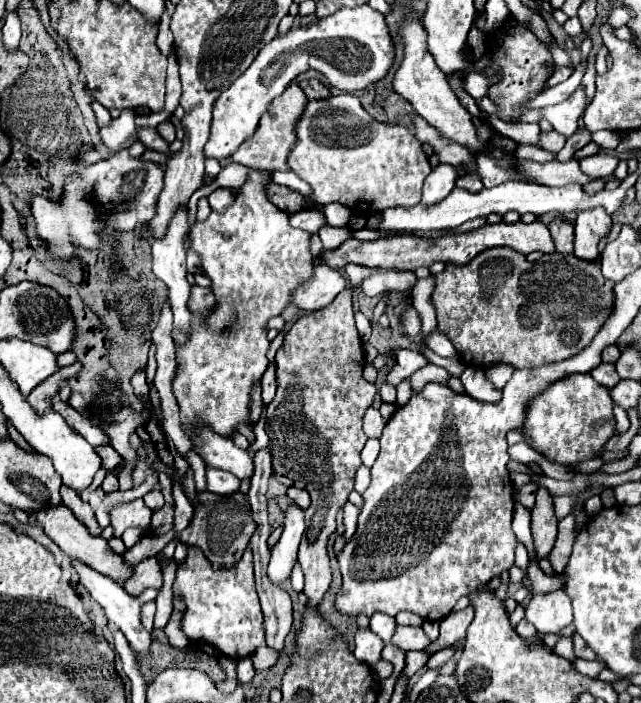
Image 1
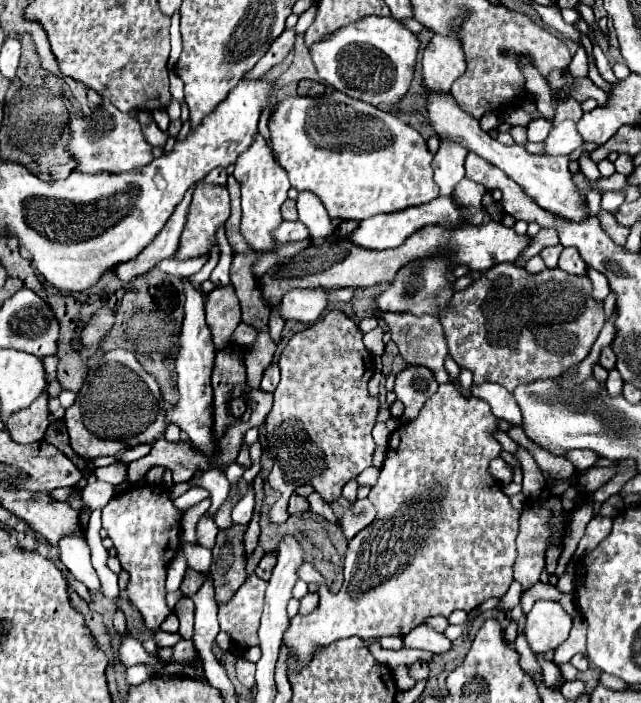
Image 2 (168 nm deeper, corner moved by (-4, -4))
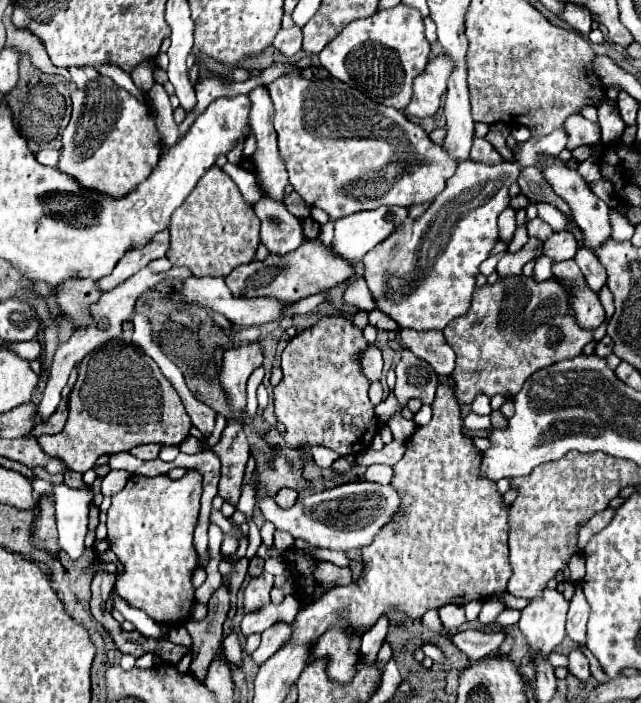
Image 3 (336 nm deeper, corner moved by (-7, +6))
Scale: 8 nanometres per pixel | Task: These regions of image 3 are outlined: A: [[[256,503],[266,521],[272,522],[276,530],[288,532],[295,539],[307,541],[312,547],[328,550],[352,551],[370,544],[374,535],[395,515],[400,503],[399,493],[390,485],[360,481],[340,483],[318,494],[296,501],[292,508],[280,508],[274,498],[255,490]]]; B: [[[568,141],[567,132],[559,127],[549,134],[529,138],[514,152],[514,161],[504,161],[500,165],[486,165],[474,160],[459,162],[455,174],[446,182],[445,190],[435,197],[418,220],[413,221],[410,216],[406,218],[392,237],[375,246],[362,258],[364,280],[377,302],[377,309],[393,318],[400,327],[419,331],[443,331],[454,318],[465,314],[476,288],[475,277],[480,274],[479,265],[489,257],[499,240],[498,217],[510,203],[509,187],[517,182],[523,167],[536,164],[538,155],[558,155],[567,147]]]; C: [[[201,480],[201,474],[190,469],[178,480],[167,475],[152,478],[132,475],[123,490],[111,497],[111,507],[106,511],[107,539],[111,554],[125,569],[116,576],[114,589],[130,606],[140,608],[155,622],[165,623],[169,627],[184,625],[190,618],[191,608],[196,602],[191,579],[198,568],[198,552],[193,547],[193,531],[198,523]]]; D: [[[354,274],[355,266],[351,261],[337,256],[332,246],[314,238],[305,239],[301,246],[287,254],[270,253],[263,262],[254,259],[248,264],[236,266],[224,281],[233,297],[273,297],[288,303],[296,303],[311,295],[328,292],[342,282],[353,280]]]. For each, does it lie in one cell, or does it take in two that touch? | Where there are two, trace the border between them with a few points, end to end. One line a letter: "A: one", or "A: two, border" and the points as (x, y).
A: one
B: one
C: one
D: one

